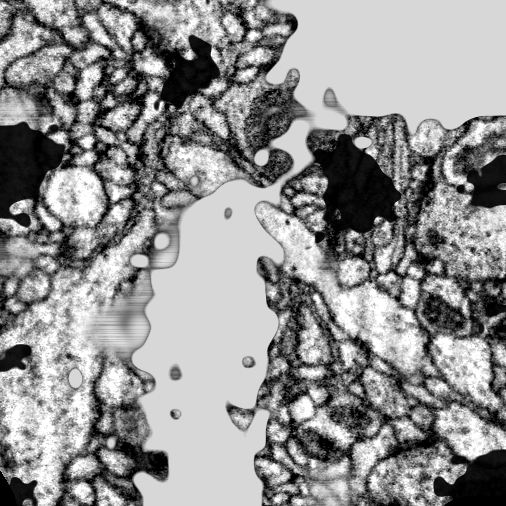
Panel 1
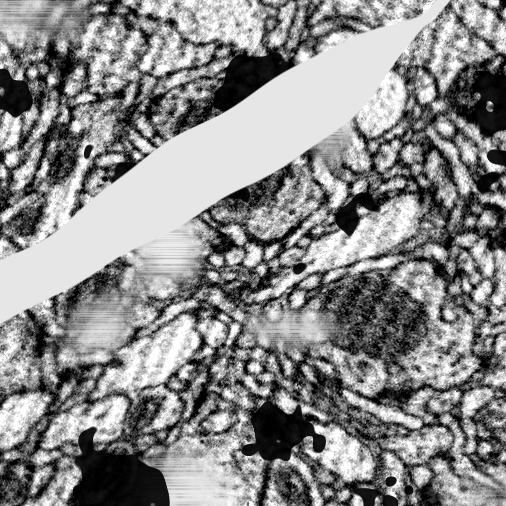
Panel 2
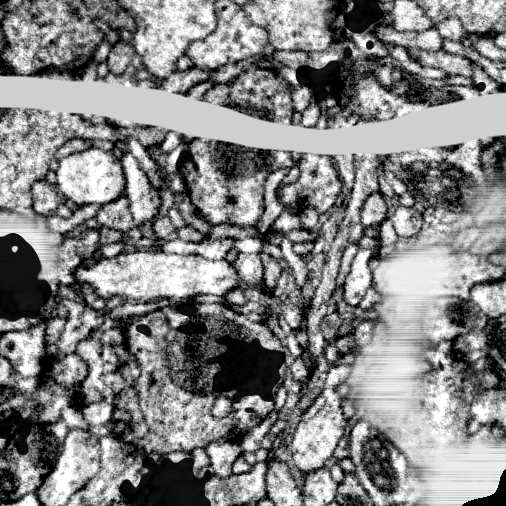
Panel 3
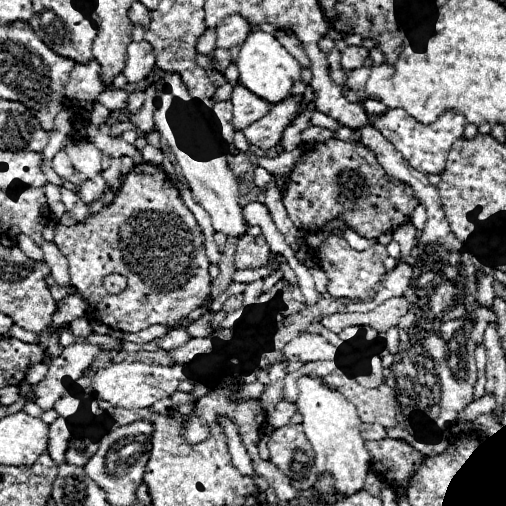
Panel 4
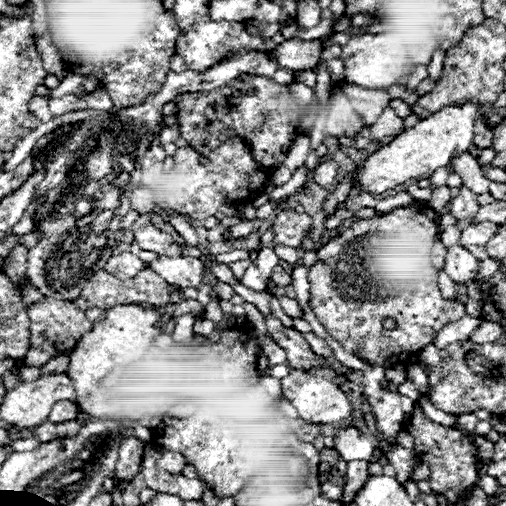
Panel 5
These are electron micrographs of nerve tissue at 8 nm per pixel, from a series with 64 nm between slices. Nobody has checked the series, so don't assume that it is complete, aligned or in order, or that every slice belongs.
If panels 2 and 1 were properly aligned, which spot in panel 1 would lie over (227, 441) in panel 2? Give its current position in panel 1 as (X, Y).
(453, 228)

